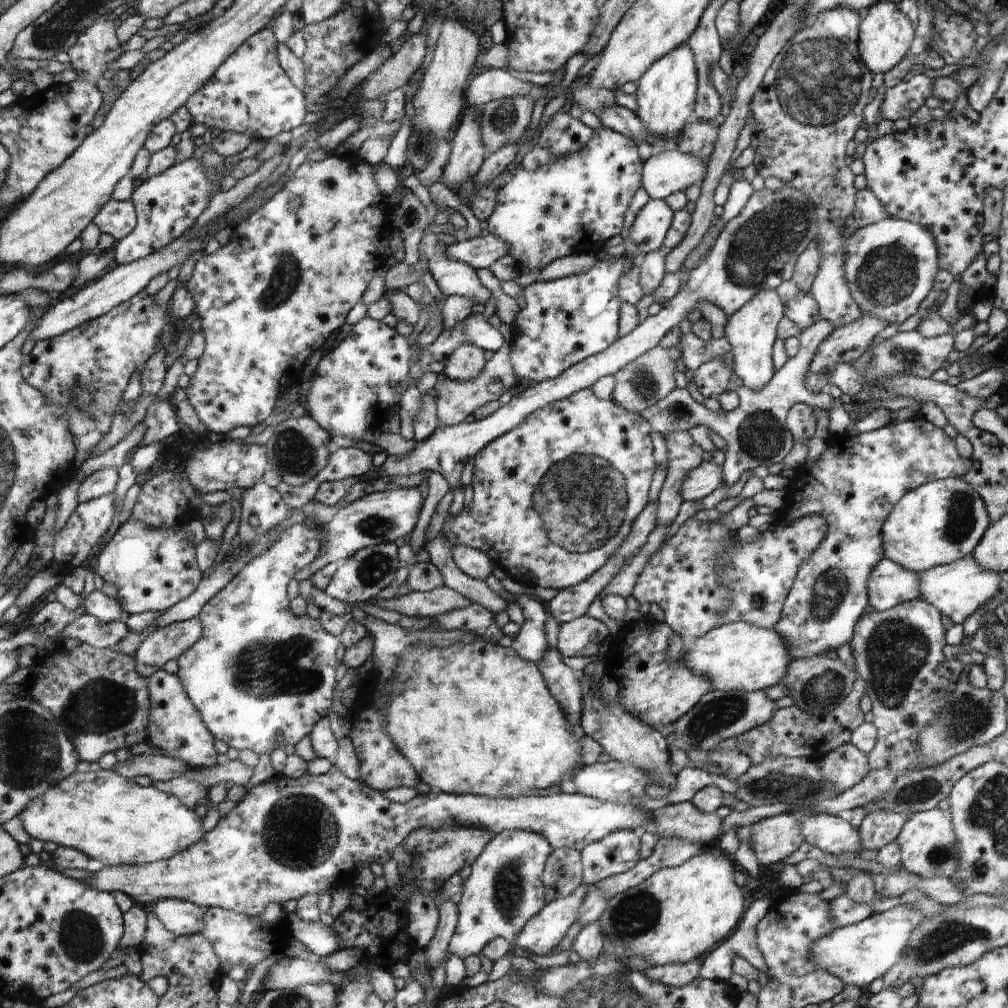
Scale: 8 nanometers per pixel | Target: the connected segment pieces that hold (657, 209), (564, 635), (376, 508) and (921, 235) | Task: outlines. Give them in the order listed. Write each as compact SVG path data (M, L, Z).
M650 199L636 214L628 238L638 246L641 256L662 246L674 213L665 200Z
M584 615L559 626L556 648L564 656L594 656L609 637L604 621Z
M418 487L398 488L391 491L372 492L341 508L323 531L319 556L296 574L297 581L304 581L329 562L343 562L368 546L394 542L413 532L418 524L424 502Z
M884 218L880 222L857 228L853 236L844 242L844 274L852 300L863 315L880 318L889 324L902 324L922 309L922 302L933 289L934 276L938 272L938 248L934 236L920 224L907 220Z

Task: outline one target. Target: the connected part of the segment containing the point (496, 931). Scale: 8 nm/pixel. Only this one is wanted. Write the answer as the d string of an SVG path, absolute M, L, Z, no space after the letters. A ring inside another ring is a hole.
M504 830L496 835L487 844L484 852L476 858L471 866L471 874L464 882L464 892L458 905L458 922L454 934L449 942L448 954L456 954L465 959L482 952L482 948L494 938L504 938L514 943L516 936L522 932L526 922L537 912L540 912L547 902L544 900L544 874L545 862L552 848L542 834L532 830Z

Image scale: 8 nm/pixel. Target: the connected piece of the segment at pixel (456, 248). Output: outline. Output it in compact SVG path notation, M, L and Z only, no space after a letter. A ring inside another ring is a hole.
M483 234L474 239L464 238L463 241L457 241L450 246L446 246L446 256L448 260L464 262L474 268L474 270L489 267L502 256L510 254L510 246L500 240L494 234Z

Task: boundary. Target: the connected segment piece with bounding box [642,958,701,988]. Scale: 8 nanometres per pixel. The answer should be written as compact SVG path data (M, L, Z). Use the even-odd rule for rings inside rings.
M696 958L688 964L666 964L666 966L655 966L642 970L642 974L646 974L650 980L662 982L664 986L672 986L672 988L682 988L688 986L690 982L694 982L699 977L699 968L701 962Z

